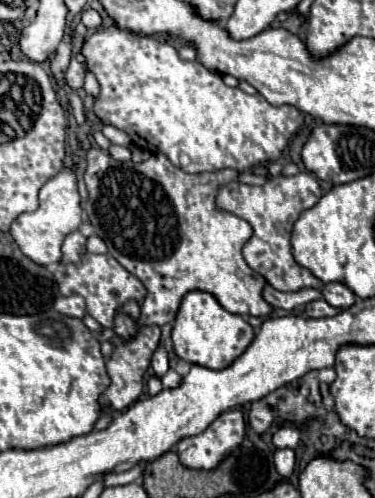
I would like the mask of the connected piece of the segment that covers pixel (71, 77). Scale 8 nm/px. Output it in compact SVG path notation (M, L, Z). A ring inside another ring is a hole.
M74 57L70 59L70 65L66 69L66 83L72 89L80 89L84 85L84 67Z

